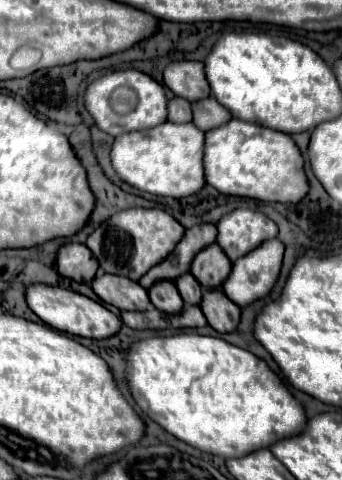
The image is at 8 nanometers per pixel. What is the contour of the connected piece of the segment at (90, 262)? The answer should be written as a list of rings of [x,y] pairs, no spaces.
[[[70,243],[58,251],[56,259],[58,273],[78,283],[90,283],[98,273],[98,261],[92,257],[92,251],[86,245]]]

